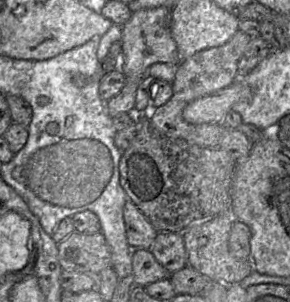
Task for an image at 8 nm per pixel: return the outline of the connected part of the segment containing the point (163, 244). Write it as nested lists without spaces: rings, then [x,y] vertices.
[[[159,232],[150,250],[170,274],[187,265],[187,253],[181,233]]]

